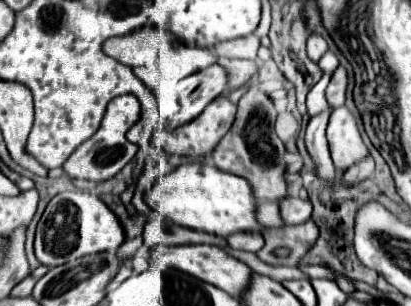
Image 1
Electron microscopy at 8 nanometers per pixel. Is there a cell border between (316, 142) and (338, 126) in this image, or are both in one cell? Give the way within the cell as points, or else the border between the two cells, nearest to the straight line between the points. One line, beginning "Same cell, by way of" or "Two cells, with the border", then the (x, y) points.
Two cells, with the border (332, 109), (328, 121), (328, 126), (326, 129), (326, 137), (328, 140), (330, 155), (336, 168), (337, 176)

